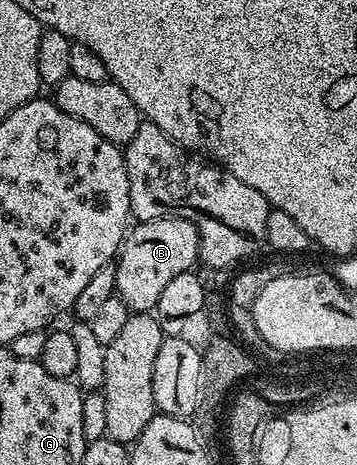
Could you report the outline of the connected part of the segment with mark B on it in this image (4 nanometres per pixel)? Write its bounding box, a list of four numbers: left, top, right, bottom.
[114,217,200,313]

